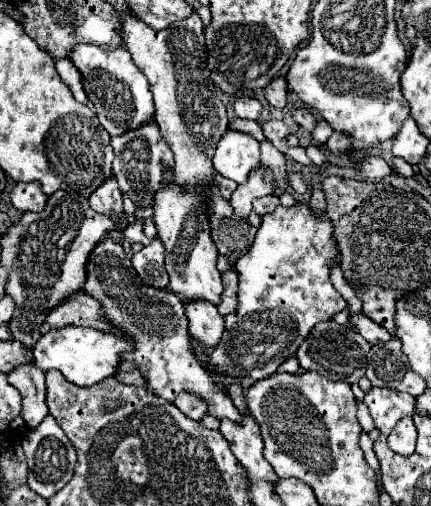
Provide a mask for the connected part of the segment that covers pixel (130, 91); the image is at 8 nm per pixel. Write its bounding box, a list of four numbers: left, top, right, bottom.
[70,44,154,136]

